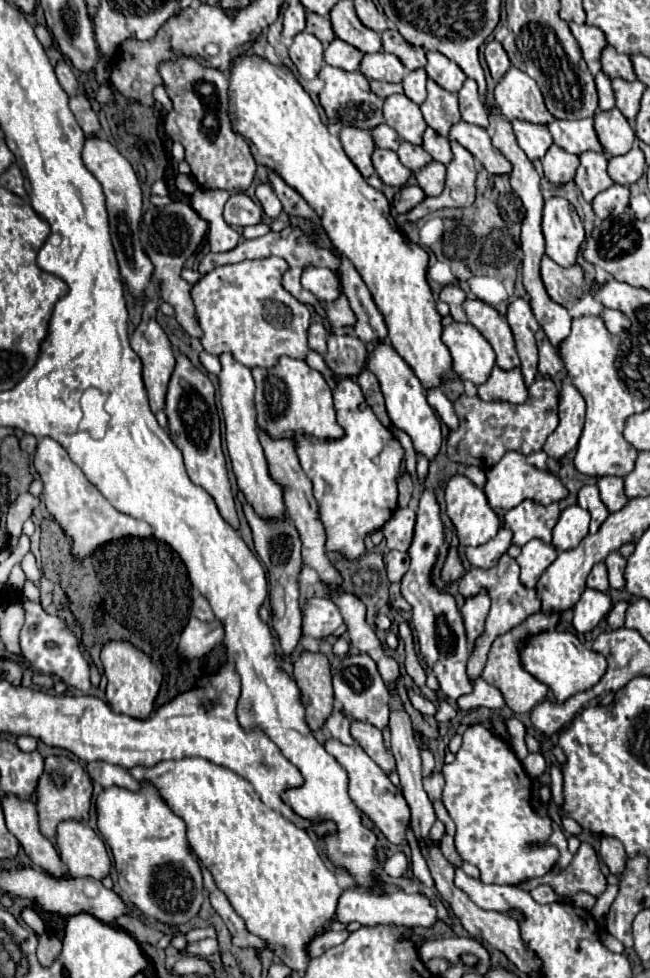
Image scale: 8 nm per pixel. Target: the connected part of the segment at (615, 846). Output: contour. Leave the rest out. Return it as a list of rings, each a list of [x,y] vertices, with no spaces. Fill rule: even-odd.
[[[602,838],[600,858],[606,862],[612,874],[622,874],[624,862],[626,862],[626,852],[622,842],[618,842],[616,838]]]

